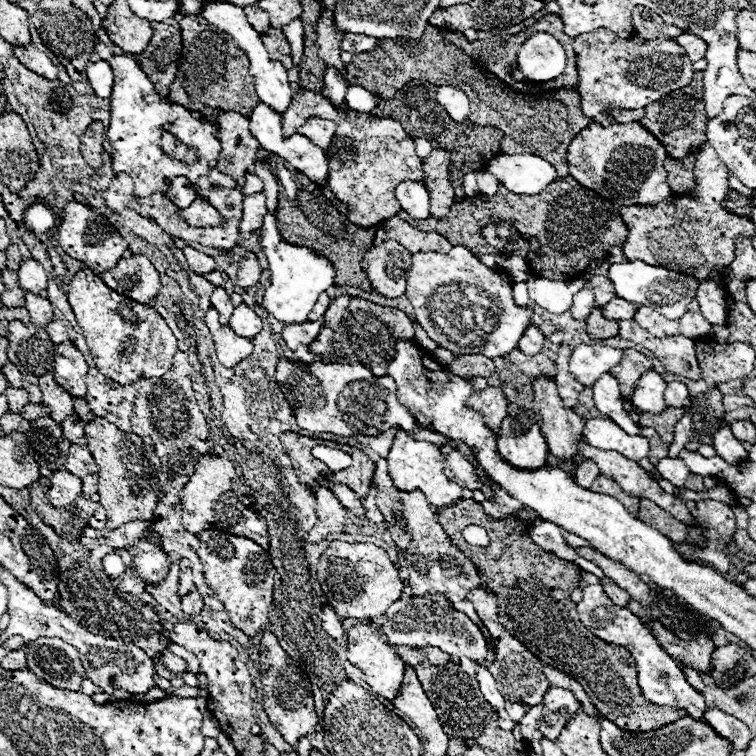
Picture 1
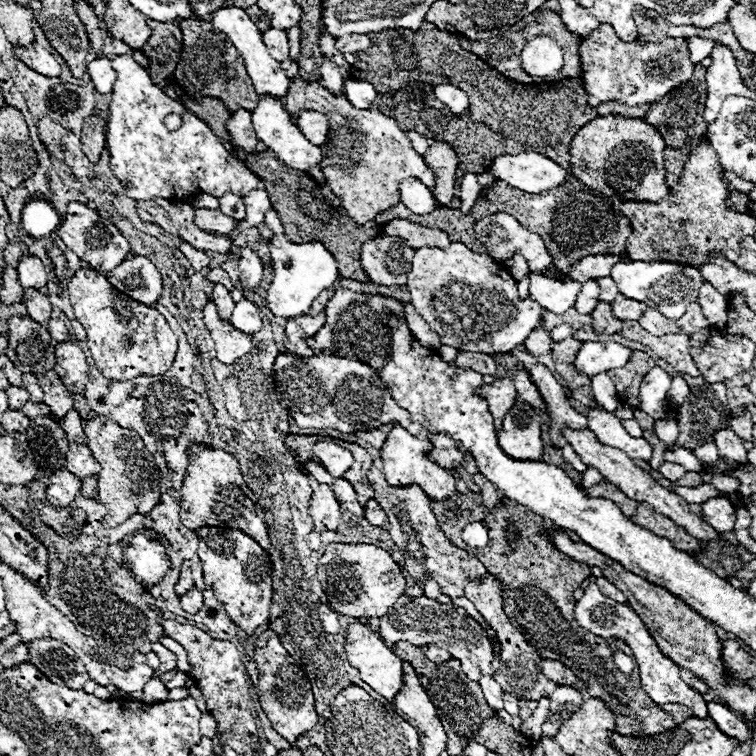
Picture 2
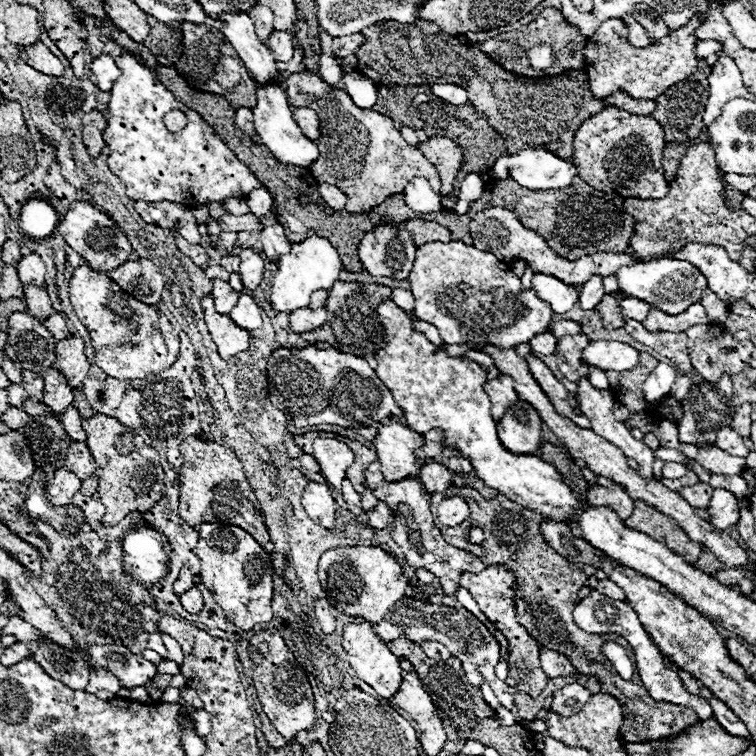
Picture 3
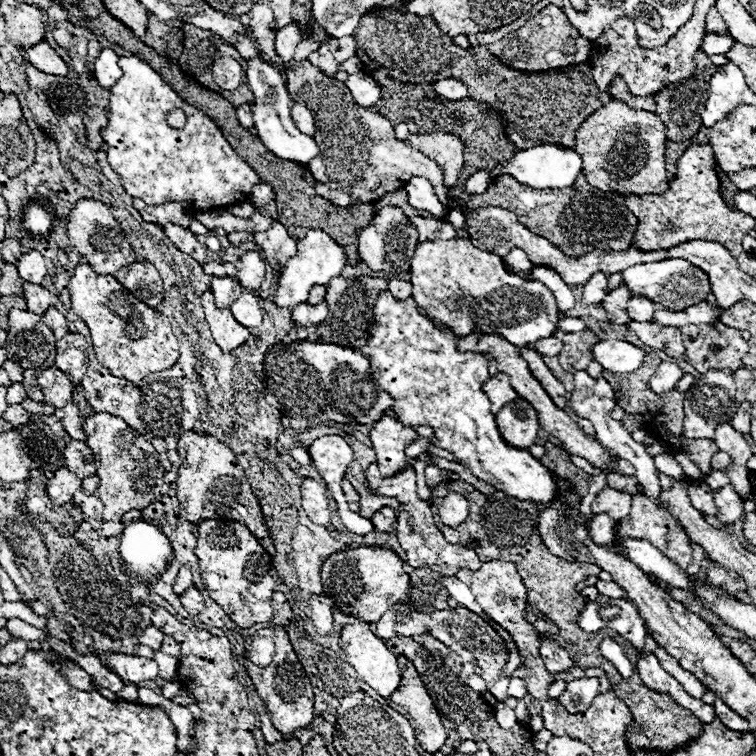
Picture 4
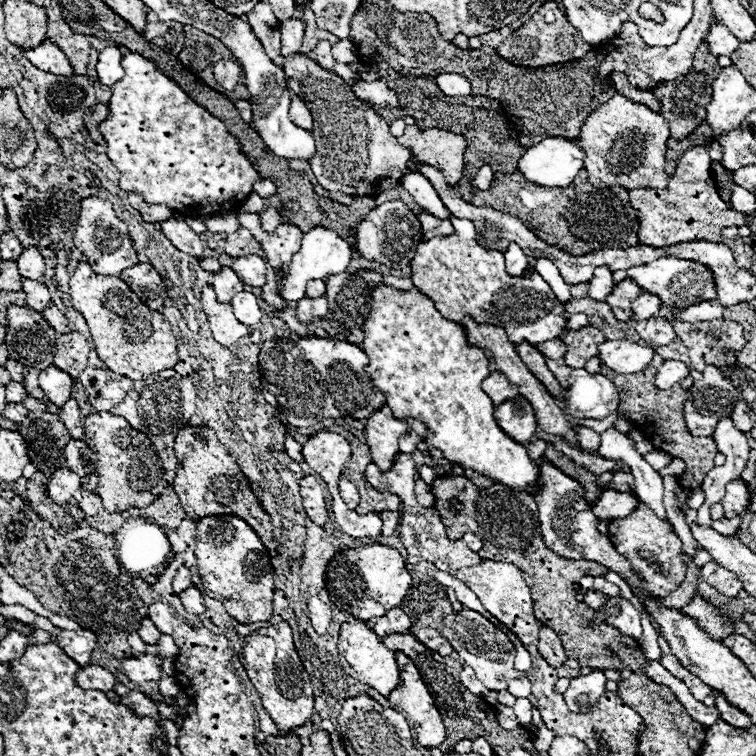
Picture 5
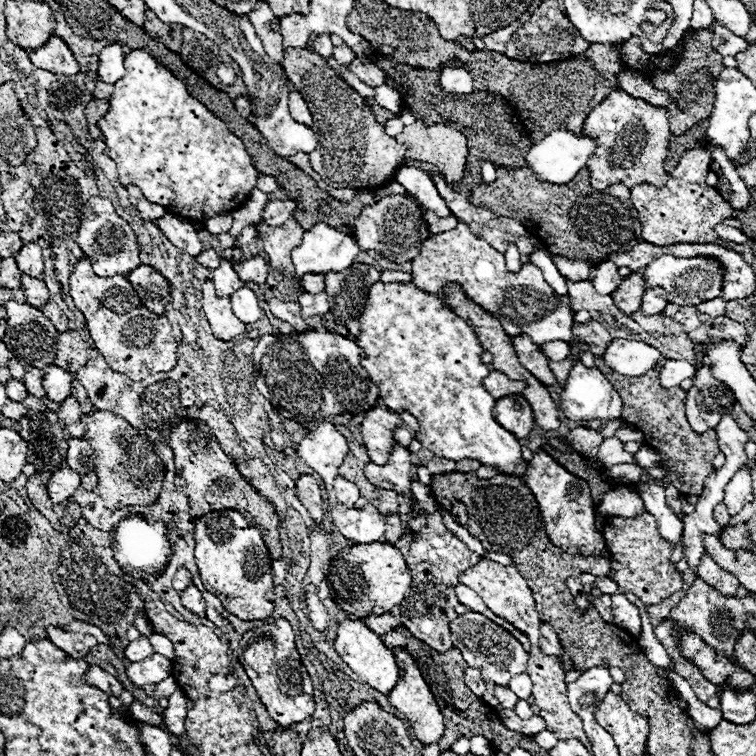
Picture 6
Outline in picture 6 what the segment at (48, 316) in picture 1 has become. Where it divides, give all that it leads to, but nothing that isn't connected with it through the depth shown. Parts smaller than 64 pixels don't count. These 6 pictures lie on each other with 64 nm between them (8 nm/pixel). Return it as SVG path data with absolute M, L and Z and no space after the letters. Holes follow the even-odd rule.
M22 274L22 288L26 292L28 304L32 304L34 308L40 308L50 300L50 292L48 292L46 284L42 280L38 280L38 278Z

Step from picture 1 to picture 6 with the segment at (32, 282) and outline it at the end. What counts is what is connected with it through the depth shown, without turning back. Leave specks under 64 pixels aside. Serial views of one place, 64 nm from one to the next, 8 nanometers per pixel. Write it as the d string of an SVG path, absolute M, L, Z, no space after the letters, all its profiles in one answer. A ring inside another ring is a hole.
M26 242L22 246L22 250L16 254L16 264L20 268L22 274L40 278L44 272L44 264L42 264L42 250L38 244L34 242Z

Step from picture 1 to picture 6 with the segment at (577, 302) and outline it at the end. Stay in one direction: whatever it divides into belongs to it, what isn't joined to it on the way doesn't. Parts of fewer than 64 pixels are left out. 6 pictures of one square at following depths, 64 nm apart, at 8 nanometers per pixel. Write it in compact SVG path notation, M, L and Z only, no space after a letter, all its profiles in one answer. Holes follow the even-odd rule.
M602 262L594 268L594 274L592 274L592 284L594 284L594 290L596 294L600 296L608 296L612 294L618 286L620 286L622 278L618 276L618 268L616 264L612 262Z

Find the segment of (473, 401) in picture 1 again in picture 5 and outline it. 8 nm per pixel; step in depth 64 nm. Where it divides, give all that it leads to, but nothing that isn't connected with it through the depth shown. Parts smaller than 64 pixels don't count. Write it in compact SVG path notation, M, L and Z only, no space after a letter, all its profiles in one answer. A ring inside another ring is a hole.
M492 372L482 382L482 390L490 396L490 400L494 402L494 406L502 404L504 400L512 400L514 396L518 396L518 386L510 384L508 378L502 372Z

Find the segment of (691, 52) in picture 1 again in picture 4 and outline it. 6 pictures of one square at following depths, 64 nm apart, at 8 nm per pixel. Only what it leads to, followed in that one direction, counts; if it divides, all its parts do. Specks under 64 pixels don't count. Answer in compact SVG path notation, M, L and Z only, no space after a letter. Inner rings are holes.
M710 34L702 40L700 44L700 50L708 56L712 54L726 54L734 44L734 38L730 34L724 34L724 36L718 36L718 34Z

